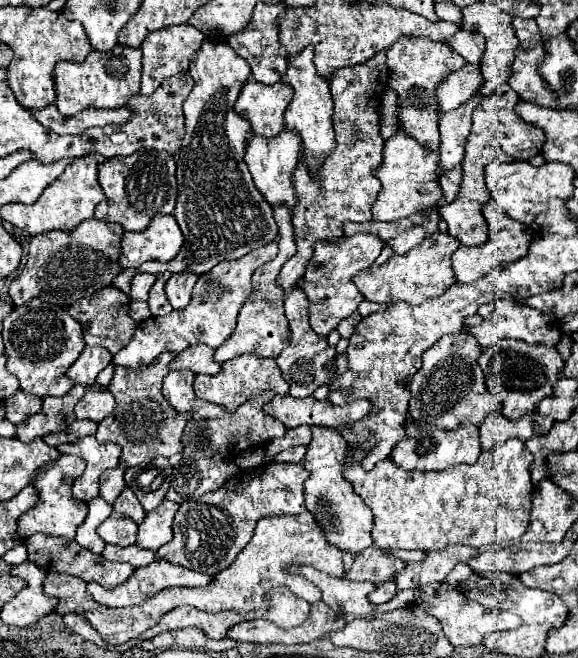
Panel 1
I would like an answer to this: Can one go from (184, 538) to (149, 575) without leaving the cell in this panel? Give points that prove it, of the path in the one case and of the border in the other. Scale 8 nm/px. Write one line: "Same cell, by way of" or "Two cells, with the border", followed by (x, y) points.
Two cells, with the border (156, 560), (165, 560), (166, 562), (184, 568), (189, 568), (190, 570), (196, 572), (203, 572), (204, 574), (209, 574), (213, 577)

